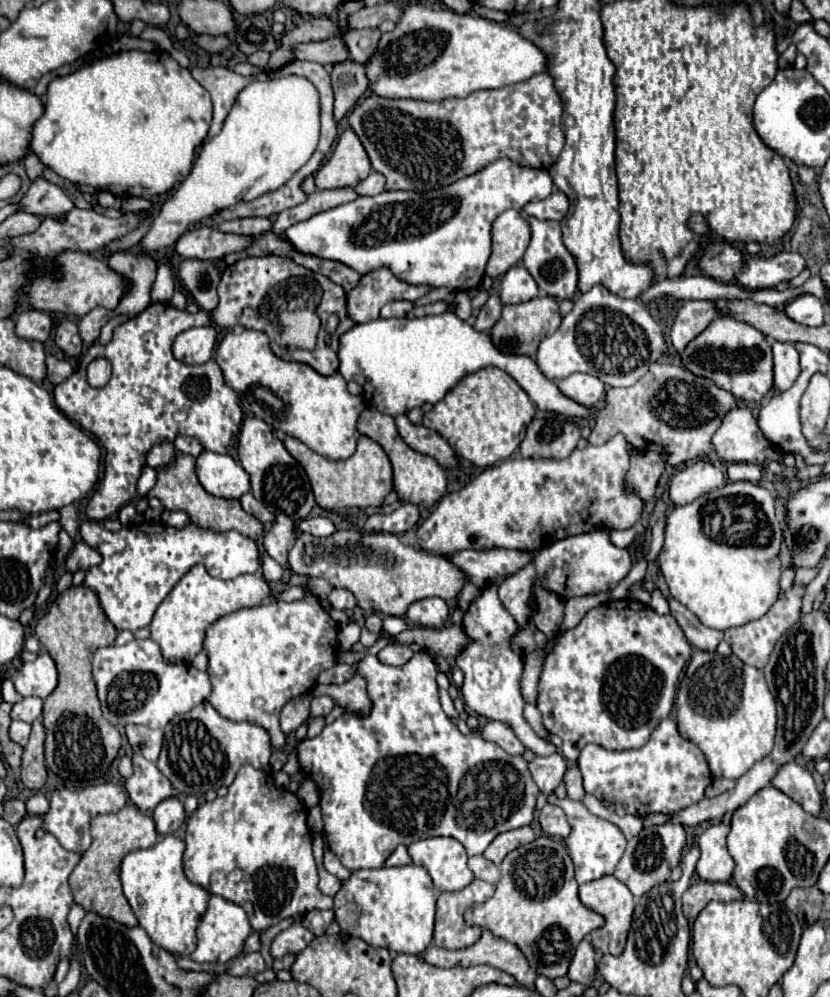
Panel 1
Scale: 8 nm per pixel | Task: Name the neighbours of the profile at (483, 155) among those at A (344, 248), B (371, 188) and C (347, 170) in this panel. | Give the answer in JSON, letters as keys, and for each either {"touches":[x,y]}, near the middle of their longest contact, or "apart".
{"A":{"touches":[468,176]},"B":{"touches":[382,176]},"C":{"touches":[363,147]}}

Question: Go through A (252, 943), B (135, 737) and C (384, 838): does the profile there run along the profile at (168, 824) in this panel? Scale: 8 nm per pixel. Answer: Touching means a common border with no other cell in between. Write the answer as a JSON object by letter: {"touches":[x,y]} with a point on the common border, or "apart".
{"A":"apart","B":"apart","C":"apart"}

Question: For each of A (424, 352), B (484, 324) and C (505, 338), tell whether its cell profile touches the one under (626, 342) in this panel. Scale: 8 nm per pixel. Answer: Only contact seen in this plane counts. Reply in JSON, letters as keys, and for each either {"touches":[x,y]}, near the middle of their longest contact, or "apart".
{"A":{"touches":[542,372]},"B":"apart","C":{"touches":[547,336]}}

